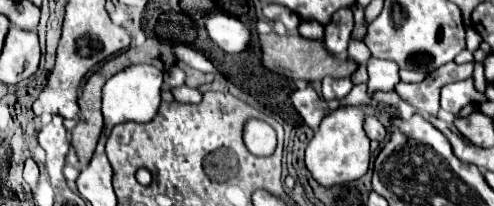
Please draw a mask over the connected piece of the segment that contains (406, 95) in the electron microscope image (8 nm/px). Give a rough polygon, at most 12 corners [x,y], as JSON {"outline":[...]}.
{"outline":[[474,62],[440,66],[424,82],[398,82],[396,92],[418,112],[436,116],[440,88],[468,80]]}

